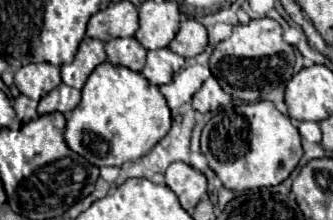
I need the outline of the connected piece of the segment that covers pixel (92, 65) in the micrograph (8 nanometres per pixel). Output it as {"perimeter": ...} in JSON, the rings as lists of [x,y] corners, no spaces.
{"perimeter":[[[85,36],[79,44],[79,50],[75,54],[75,60],[67,66],[61,66],[61,78],[67,86],[73,88],[83,88],[85,80],[89,78],[89,74],[107,60],[105,54],[105,44],[101,40],[89,38]]]}

